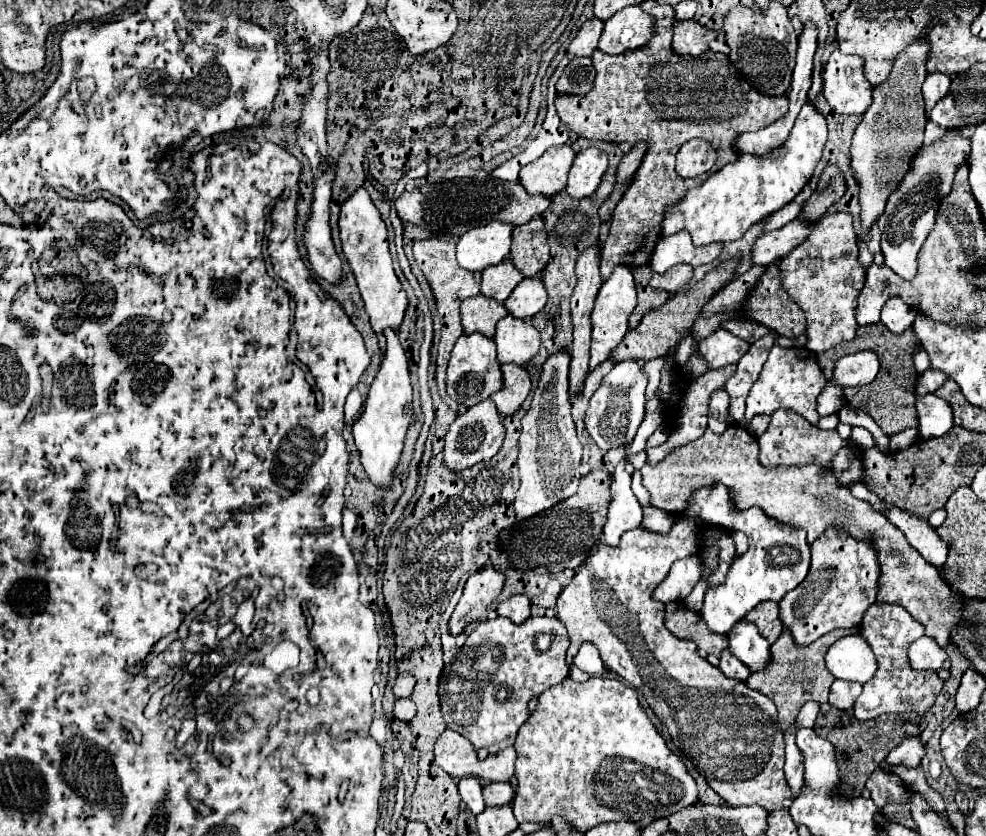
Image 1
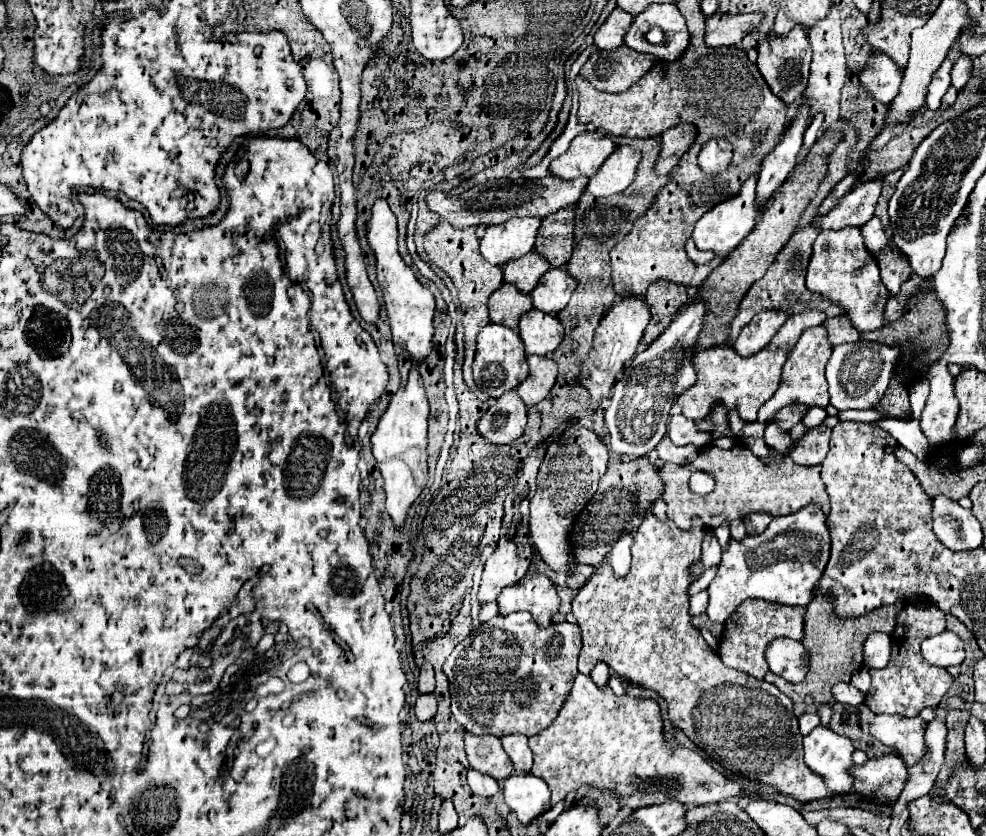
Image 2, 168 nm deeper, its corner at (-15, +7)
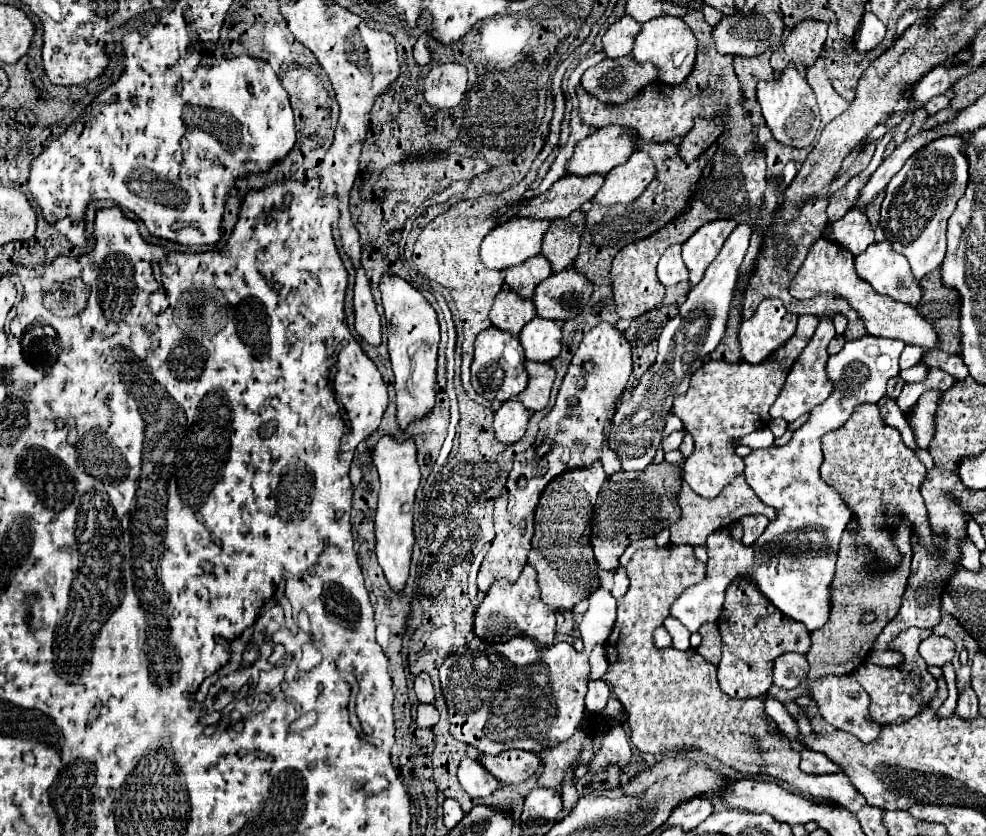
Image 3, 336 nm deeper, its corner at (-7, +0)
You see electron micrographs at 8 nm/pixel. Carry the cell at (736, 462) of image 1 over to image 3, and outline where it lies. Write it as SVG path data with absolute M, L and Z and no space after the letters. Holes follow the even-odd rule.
M738 475L730 485L726 485L716 499L702 499L686 483L682 483L682 491L680 491L678 499L680 499L682 517L680 517L680 521L676 521L670 527L670 543L672 545L706 545L706 537L710 533L714 533L718 529L724 529L724 527L728 527L732 523L736 523L740 517L744 517L748 513L762 513L770 521L776 519L776 511L772 507L760 503L760 499L748 487L744 475Z

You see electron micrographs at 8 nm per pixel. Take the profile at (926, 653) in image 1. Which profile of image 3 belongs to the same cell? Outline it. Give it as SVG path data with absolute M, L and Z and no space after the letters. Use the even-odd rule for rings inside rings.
M930 635L920 643L920 655L928 665L942 667L944 663L952 661L954 657L954 643L948 637Z

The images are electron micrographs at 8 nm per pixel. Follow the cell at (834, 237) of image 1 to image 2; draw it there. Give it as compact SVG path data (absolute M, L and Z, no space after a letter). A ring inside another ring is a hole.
M842 228L836 232L822 232L814 242L814 250L808 264L806 286L816 290L826 300L842 308L842 316L852 322L858 332L876 330L884 326L884 306L890 298L890 292L880 280L876 258L866 250L864 236L860 228Z

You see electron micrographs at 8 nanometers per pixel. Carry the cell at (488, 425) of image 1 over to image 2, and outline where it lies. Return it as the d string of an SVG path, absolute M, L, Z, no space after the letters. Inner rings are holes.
M514 390L506 392L488 408L476 428L488 444L510 444L518 440L526 428L526 406Z

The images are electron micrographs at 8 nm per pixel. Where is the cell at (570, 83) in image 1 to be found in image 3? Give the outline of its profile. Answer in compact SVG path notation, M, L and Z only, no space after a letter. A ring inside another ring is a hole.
M630 55L620 59L604 59L590 67L582 77L582 87L602 103L626 103L636 97L642 87L652 85L658 77L654 63L636 63Z

